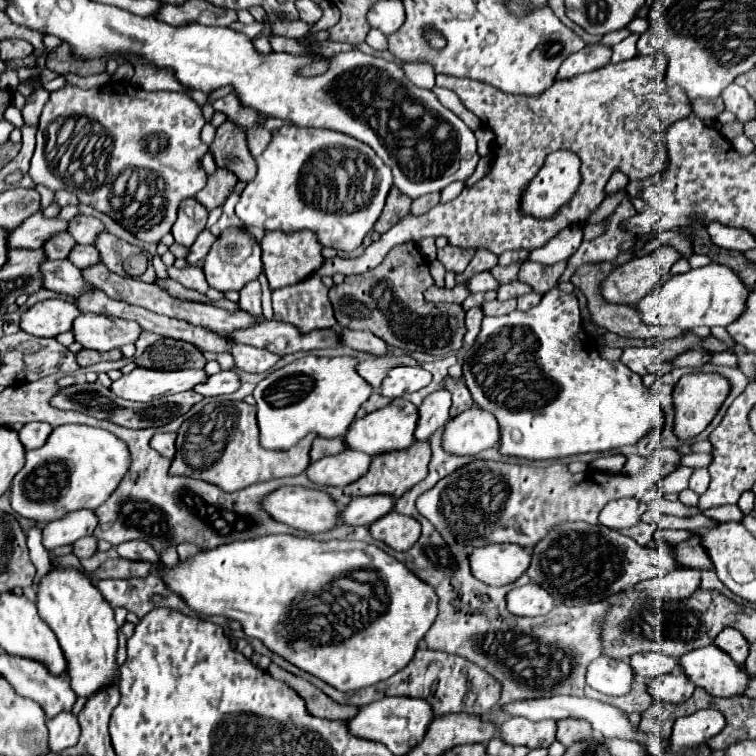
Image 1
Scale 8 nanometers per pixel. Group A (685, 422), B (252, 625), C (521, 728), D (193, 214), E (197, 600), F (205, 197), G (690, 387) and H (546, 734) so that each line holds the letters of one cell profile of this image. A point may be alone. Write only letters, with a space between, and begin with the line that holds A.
A G
B E
C H
D
F

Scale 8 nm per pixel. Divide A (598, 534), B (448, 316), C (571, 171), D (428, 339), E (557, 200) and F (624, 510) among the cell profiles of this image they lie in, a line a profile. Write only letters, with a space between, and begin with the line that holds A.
A
B D
C E
F

